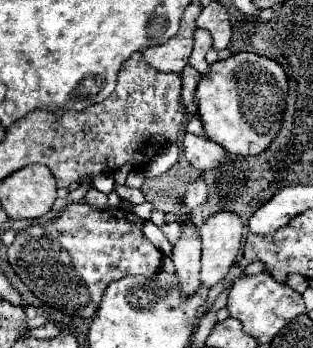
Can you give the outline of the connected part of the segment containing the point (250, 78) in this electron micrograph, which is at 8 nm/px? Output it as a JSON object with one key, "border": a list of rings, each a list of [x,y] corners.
{"border":[[[234,53],[228,59],[216,61],[210,65],[210,71],[202,75],[194,93],[204,135],[228,153],[262,153],[282,125],[286,91],[288,81],[284,69],[272,59],[254,53]]]}

